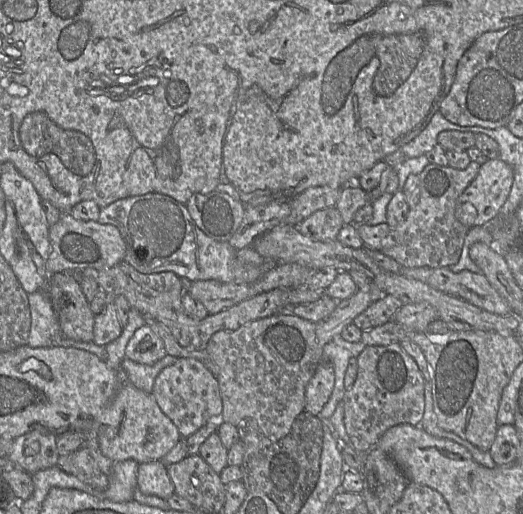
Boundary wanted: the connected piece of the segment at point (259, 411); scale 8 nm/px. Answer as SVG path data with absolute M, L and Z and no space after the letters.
M372 284L367 289L359 289L354 295L349 297L348 299L338 301L338 304L332 314L325 320L319 322L312 322L301 317L296 316L295 314L284 315L284 314L274 314L266 318L254 320L247 322L246 324L239 327L237 330L221 330L217 331L212 335L210 340L208 341L206 351L209 356L212 358L213 362L218 367L218 375L217 380L219 383L220 394L222 398L222 414L220 415L221 421L228 422L234 426L238 426L238 424L245 418L253 418L257 421L260 429L263 434L273 441L277 441L285 436L287 436L292 428L294 420L296 417L305 410L305 389L311 378L313 377L317 366L322 361L323 348L324 346L332 340L335 335L341 334L346 326L353 323L354 319L361 314L364 310L366 310L374 301L380 297L381 294L375 286Z

